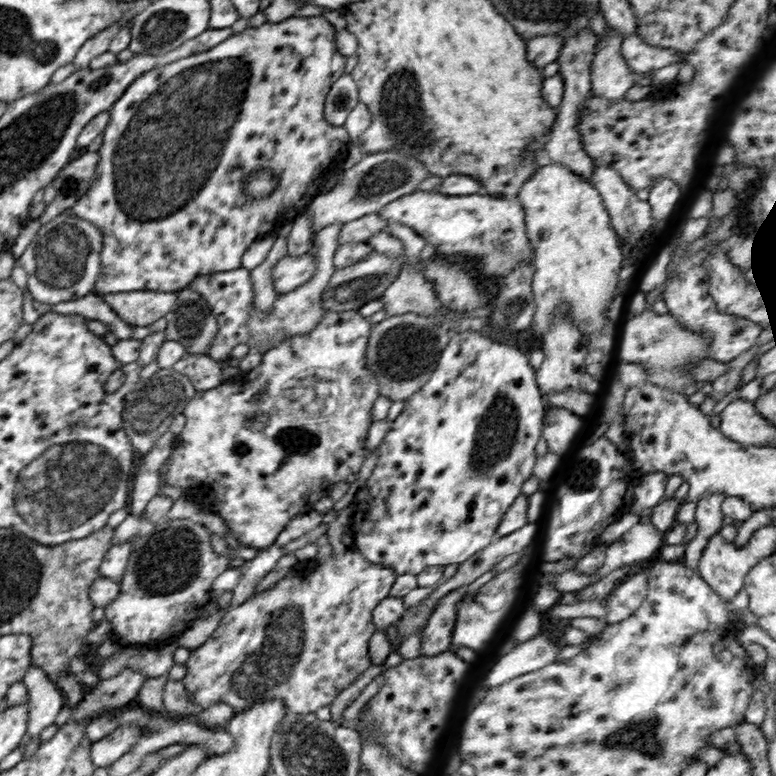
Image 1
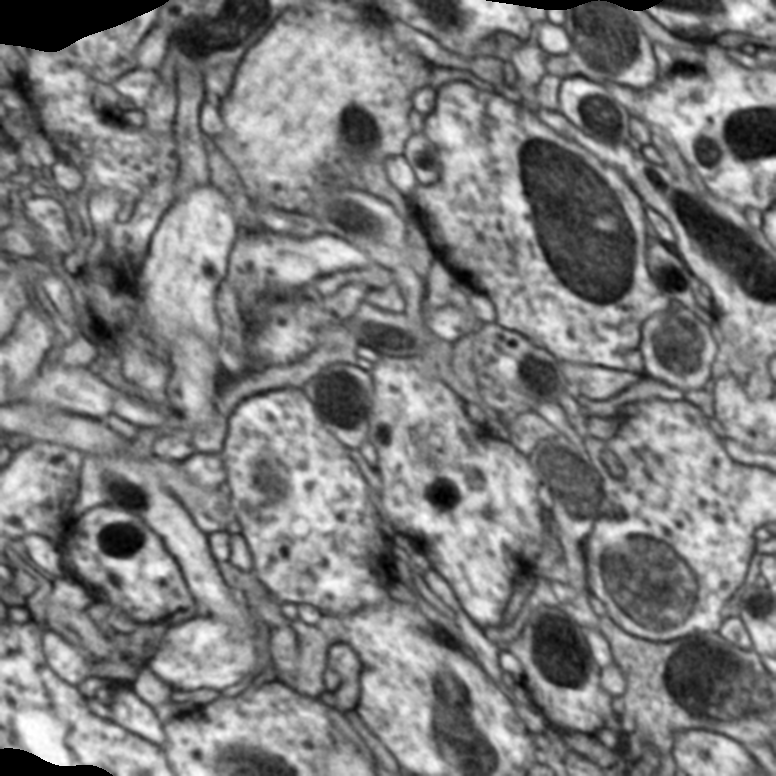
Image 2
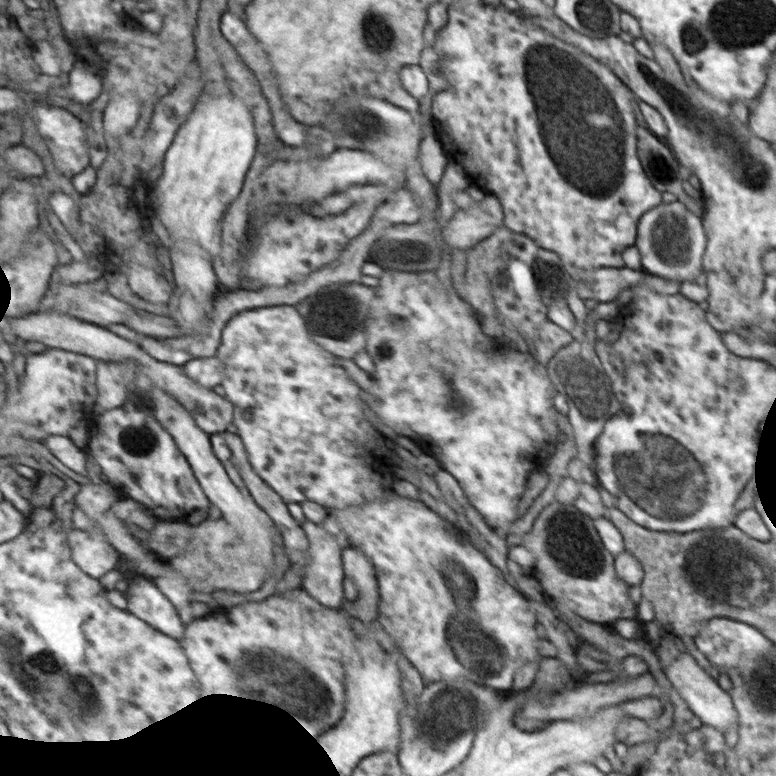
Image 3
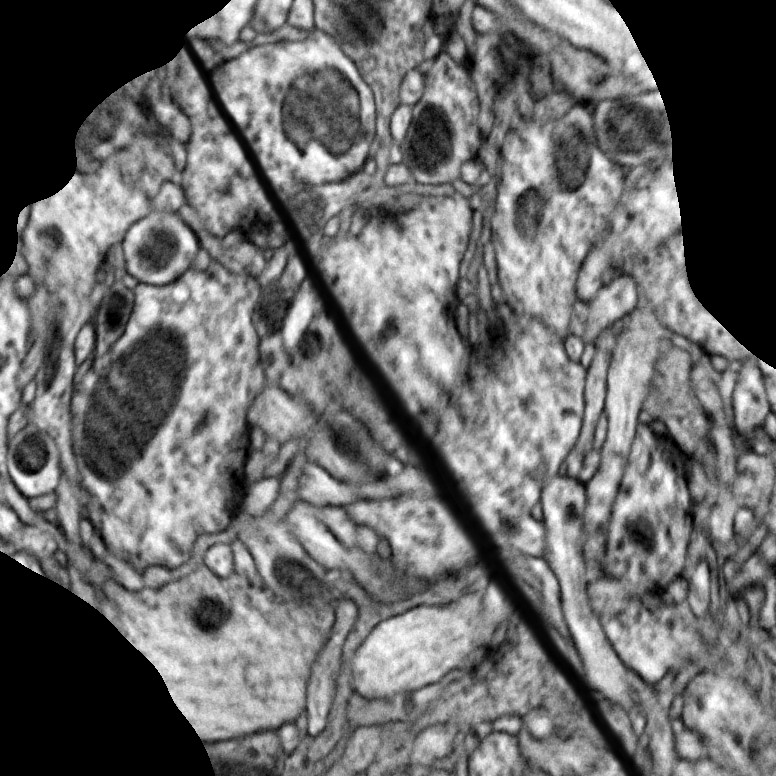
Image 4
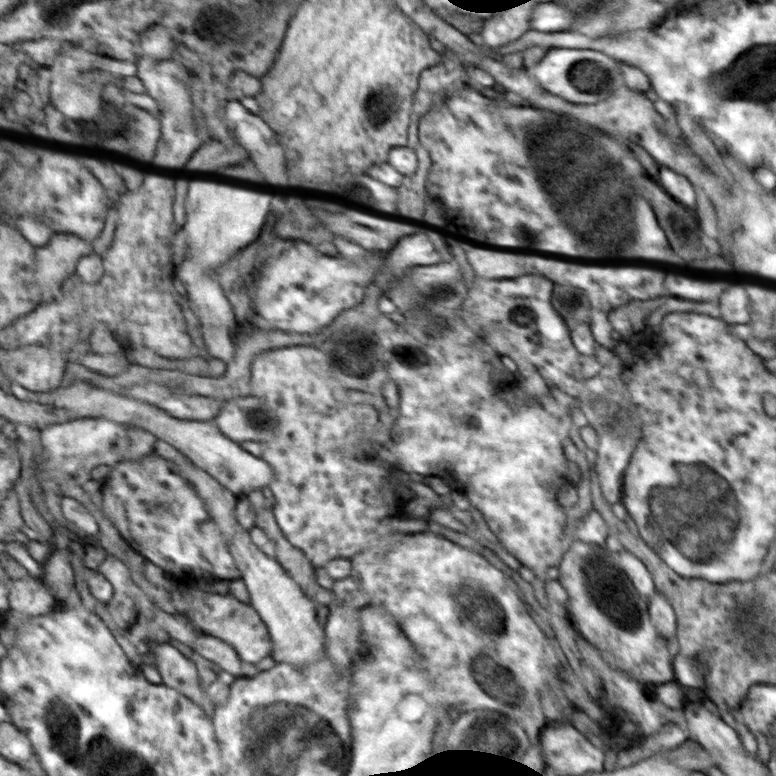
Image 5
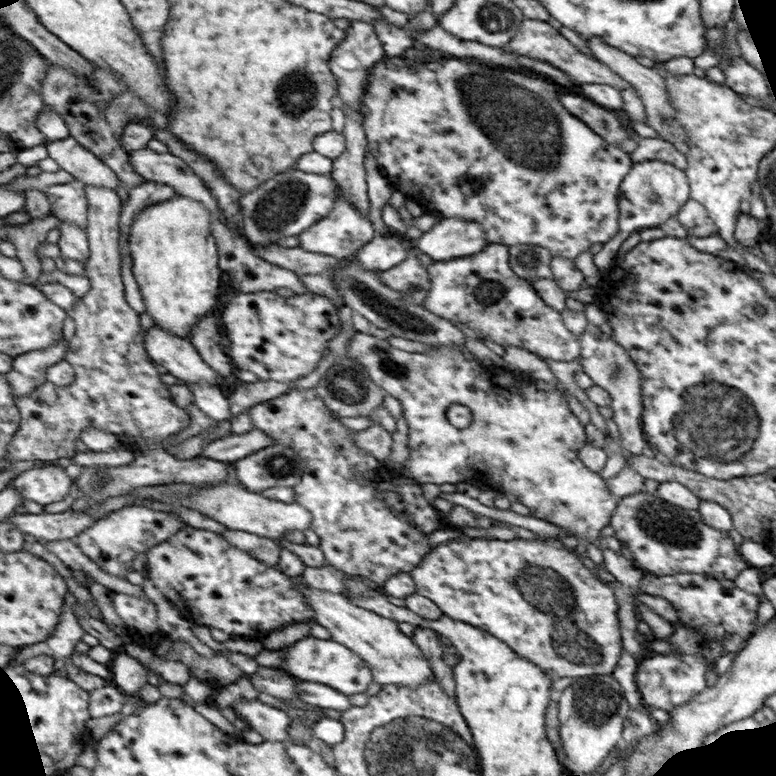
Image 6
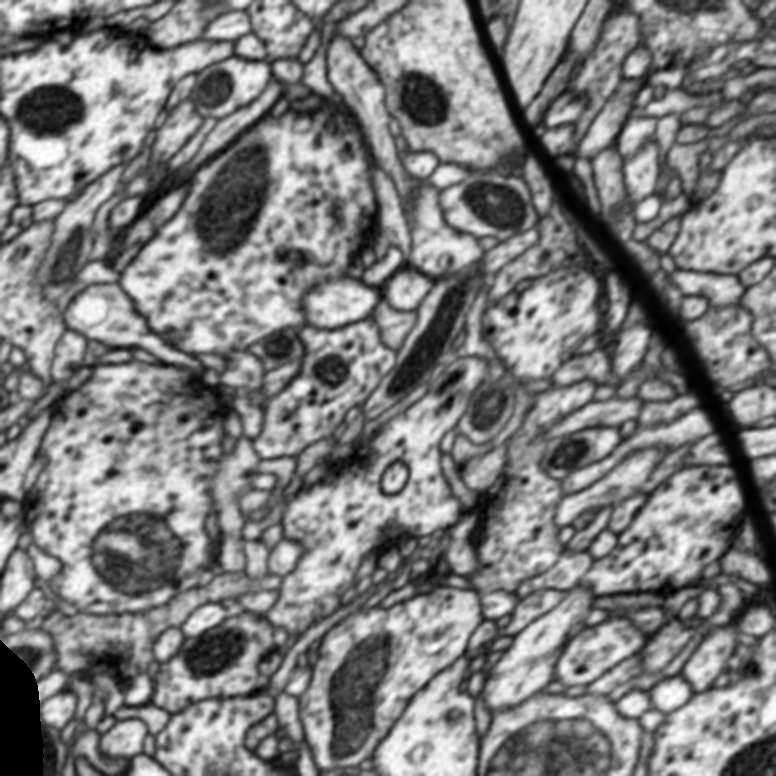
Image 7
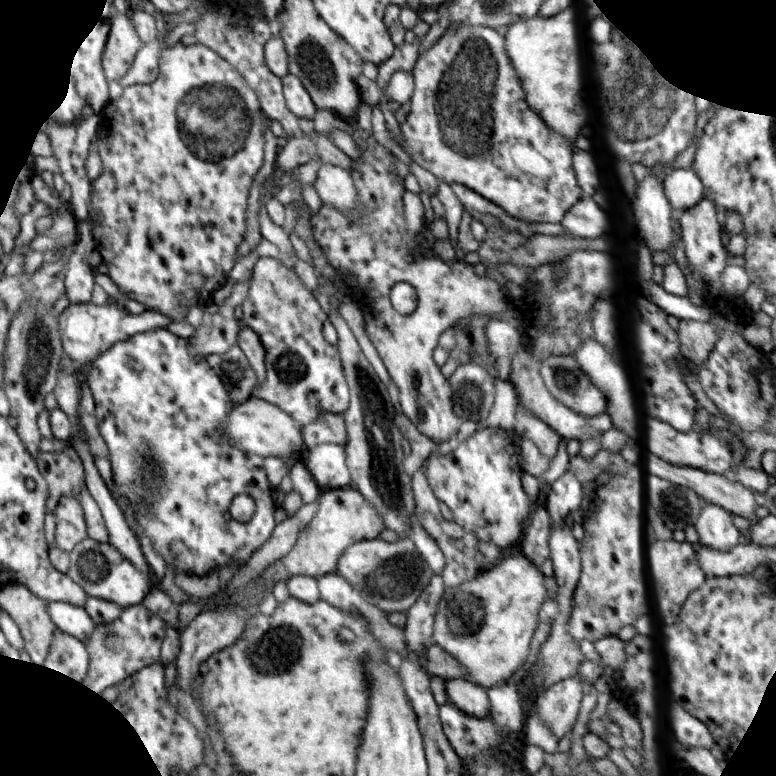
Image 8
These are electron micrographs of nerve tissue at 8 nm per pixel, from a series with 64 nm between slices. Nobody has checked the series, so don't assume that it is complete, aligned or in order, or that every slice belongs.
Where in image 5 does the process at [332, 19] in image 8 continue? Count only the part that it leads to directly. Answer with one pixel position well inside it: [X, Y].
[628, 711]

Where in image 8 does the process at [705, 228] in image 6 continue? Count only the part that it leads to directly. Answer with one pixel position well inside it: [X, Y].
[79, 286]

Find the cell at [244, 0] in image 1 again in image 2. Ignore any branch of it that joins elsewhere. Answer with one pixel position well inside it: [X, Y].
[530, 60]

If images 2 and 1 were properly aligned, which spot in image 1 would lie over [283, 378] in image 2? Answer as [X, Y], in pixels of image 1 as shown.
[473, 326]

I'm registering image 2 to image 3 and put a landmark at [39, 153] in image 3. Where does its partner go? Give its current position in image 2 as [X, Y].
[27, 236]

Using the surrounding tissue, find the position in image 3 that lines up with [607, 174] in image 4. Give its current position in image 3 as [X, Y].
[436, 664]

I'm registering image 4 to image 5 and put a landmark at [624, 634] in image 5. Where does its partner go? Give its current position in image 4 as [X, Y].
[447, 109]

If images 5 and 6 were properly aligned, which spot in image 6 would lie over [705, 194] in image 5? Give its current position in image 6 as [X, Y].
[629, 94]

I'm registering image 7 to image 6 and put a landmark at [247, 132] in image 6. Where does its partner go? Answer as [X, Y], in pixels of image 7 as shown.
[490, 127]

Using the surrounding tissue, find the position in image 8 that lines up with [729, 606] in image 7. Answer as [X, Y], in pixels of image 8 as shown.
[699, 288]

